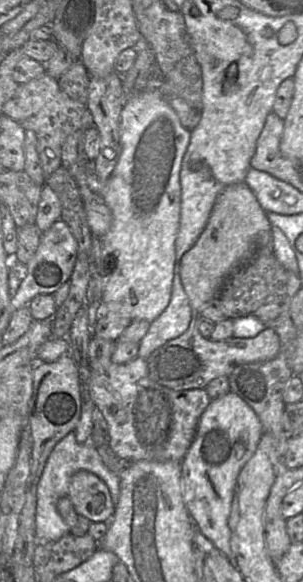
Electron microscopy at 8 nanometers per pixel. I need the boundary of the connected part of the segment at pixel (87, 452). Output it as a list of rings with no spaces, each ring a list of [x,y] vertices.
[[[74,431],[68,433],[50,453],[37,485],[36,537],[38,543],[57,541],[70,532],[68,525],[58,513],[56,504],[59,498],[67,496],[71,478],[80,470],[86,470],[98,476],[107,485],[114,504],[117,503],[120,494],[119,476],[105,466],[95,446],[89,442],[78,443]]]

